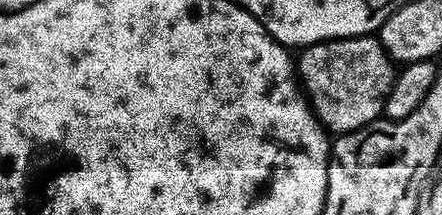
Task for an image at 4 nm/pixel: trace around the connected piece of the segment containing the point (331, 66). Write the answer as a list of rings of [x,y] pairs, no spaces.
[[[359,34],[357,38],[333,38],[330,42],[315,42],[312,46],[305,46],[299,54],[294,62],[299,85],[310,103],[313,114],[325,131],[336,136],[349,134],[351,130],[377,121],[383,115],[384,101],[387,100],[392,87],[394,62],[388,57],[379,37]]]

